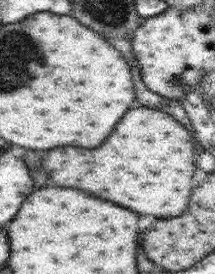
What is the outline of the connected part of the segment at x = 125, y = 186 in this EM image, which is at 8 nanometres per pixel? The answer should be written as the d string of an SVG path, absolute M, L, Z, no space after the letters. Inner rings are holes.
M138 107L130 109L122 121L116 125L114 133L106 139L106 143L98 149L82 149L82 147L56 147L50 149L44 167L50 173L50 179L62 187L78 187L112 203L118 203L126 209L132 209L140 215L154 215L154 217L176 217L182 215L188 207L190 187L194 179L194 141L182 123L176 123L164 111Z

